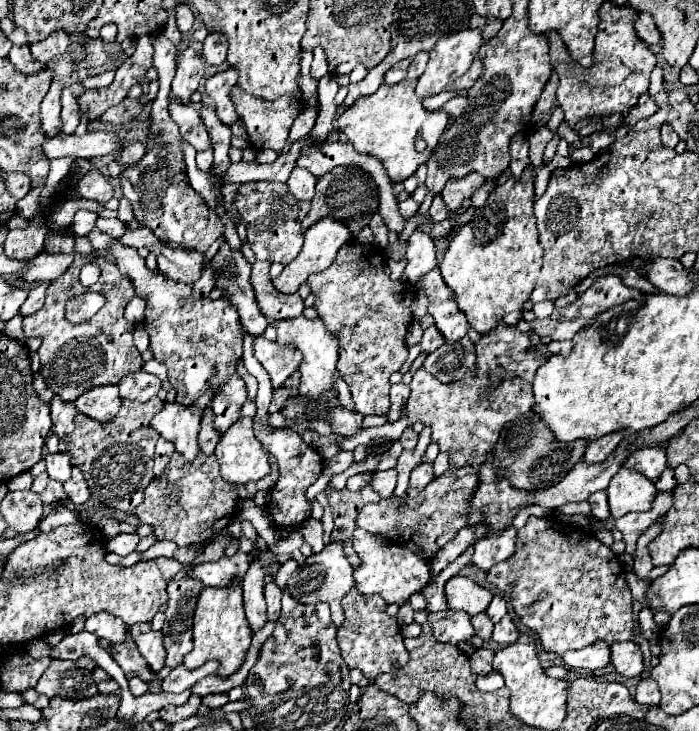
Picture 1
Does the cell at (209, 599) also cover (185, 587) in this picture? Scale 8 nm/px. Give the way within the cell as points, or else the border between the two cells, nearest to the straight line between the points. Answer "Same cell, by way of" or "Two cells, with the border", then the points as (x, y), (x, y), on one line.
Two cells, with the border (183, 665), (183, 661), (186, 657), (186, 654), (189, 654), (194, 649), (194, 612), (197, 606), (199, 593), (201, 593), (203, 587)

